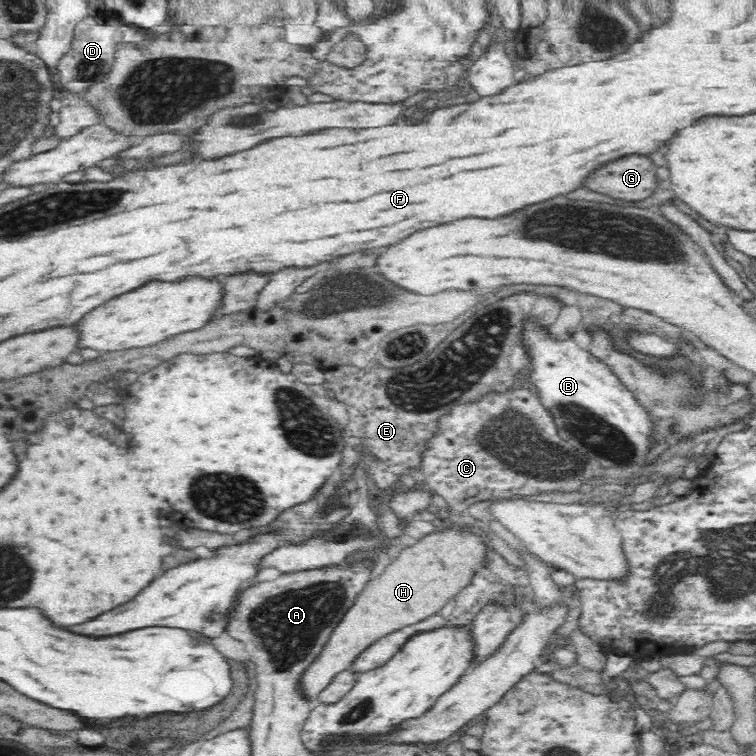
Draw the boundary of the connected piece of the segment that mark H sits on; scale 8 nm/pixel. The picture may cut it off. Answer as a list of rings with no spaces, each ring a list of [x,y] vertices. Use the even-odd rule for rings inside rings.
[[[438,529],[392,558],[390,564],[374,579],[369,579],[342,620],[334,626],[314,661],[299,674],[296,692],[307,703],[317,703],[322,690],[353,663],[374,641],[400,628],[416,624],[438,612],[445,603],[470,584],[471,577],[482,567],[484,541],[470,531]]]

